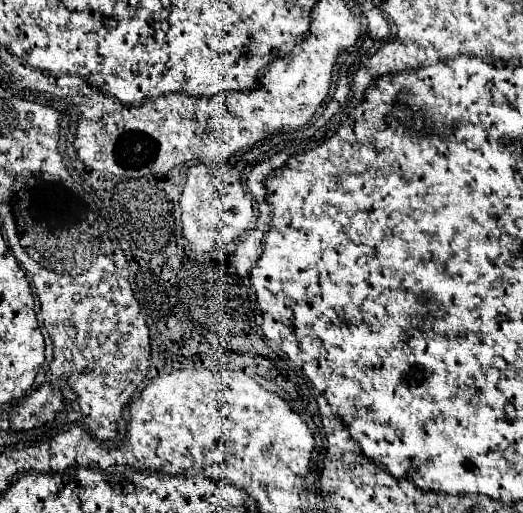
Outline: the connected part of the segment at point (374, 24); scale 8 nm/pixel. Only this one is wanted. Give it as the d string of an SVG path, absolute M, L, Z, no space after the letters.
M367 11L367 27L369 27L369 35L371 39L385 39L389 35L389 23L383 19L383 13L377 11Z

